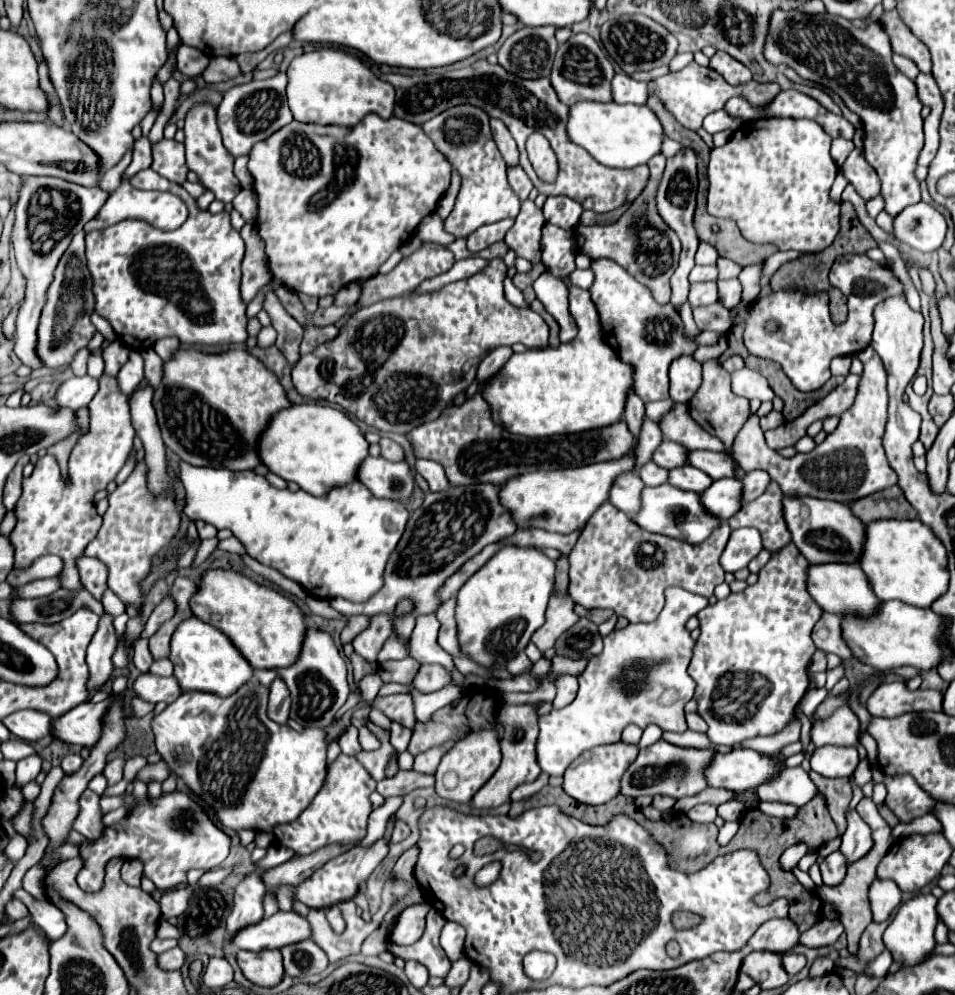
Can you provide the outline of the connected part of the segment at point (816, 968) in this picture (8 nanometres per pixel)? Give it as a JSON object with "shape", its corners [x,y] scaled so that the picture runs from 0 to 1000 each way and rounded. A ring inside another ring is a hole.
{"shape":[[[854,963],[854,965],[852,965],[852,969],[848,971],[848,983],[869,979],[871,975],[873,975],[873,967],[871,967],[869,963]]]}

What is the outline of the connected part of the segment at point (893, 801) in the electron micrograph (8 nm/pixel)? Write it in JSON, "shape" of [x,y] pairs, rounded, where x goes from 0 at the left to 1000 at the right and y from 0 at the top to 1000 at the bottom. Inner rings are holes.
{"shape":[[[915,772],[915,786],[924,786],[928,790],[928,810],[942,822],[942,826],[953,826],[972,818],[978,808],[978,802],[972,802],[953,778],[930,780],[921,772]]]}

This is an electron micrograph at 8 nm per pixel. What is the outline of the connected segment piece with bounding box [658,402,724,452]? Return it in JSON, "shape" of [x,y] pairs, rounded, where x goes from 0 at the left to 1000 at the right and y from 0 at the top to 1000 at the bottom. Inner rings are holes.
{"shape":[[[706,406],[702,414],[697,414],[689,424],[697,442],[710,444],[720,452],[750,452],[758,454],[758,446],[746,440],[739,432],[735,432],[720,416],[718,406]]]}

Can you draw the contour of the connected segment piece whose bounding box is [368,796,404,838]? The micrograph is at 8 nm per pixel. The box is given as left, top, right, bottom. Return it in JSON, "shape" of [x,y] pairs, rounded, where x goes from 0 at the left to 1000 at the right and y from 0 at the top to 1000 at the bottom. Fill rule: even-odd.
{"shape":[[[410,800],[410,802],[404,802],[400,810],[396,810],[396,812],[390,814],[390,818],[387,818],[387,828],[385,828],[385,840],[387,840],[387,842],[398,842],[398,840],[402,840],[406,822],[421,810],[421,806],[423,806],[423,800]]]}

